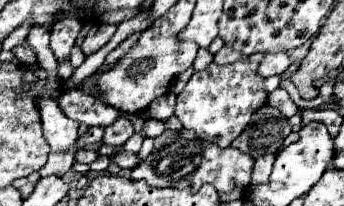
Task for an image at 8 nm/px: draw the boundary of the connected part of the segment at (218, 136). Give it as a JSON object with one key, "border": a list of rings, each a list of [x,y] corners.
{"border":[[[236,61],[228,65],[210,63],[206,69],[196,71],[178,95],[176,117],[184,129],[192,129],[208,145],[230,147],[230,143],[250,125],[252,115],[266,103],[264,77],[258,75],[258,63]]]}

